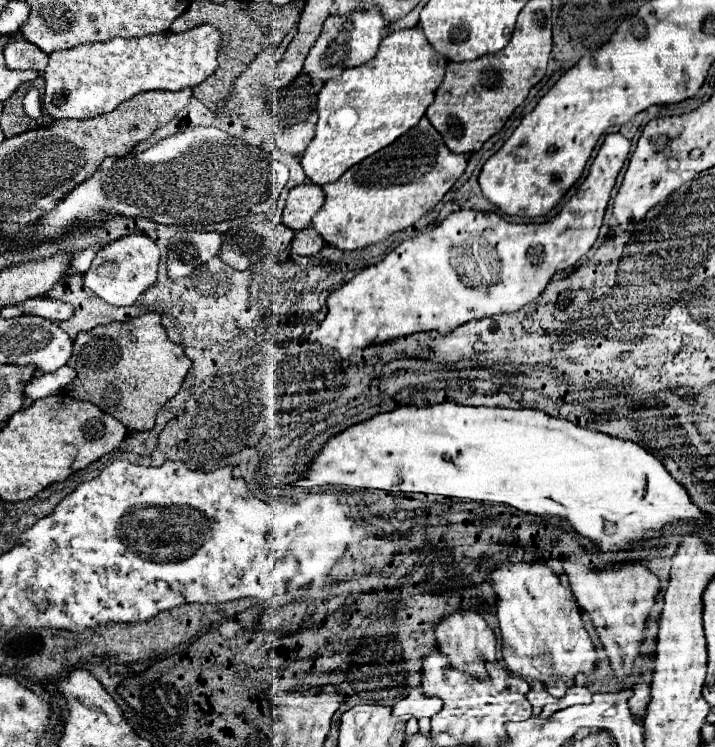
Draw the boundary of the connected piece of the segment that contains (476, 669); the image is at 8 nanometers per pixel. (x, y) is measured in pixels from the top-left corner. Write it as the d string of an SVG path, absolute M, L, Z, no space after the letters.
M458 608L458 610L442 616L440 622L436 624L434 632L436 632L436 642L438 642L440 652L460 672L468 672L468 674L476 674L476 676L484 678L486 676L484 664L496 662L496 636L490 630L490 626L486 624L486 620L474 610Z

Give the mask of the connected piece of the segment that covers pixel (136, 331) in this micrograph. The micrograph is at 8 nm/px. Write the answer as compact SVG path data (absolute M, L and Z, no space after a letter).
M148 312L144 316L134 318L132 322L112 322L106 326L96 326L88 332L82 332L74 340L74 354L68 360L68 366L78 372L78 376L66 386L66 394L70 398L80 398L96 404L100 410L112 414L116 420L120 420L128 430L152 430L158 410L170 400L170 398L156 398L158 392L174 392L178 394L184 376L188 374L192 360L184 354L184 348L176 342L172 342L160 322L160 316L156 312Z

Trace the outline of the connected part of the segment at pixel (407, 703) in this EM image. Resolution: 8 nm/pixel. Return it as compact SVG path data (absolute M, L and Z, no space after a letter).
M412 688L412 692L394 706L394 716L434 716L440 712L440 708L440 700L426 696L418 688Z

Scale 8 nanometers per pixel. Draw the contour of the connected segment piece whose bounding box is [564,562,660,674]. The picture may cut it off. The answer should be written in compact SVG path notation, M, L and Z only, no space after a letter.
M564 562L564 572L570 580L578 608L588 614L588 620L596 628L596 634L606 648L610 666L616 674L628 674L634 660L640 656L642 634L646 628L646 616L656 602L660 590L658 578L644 566L624 566L618 570L596 570L594 566Z

